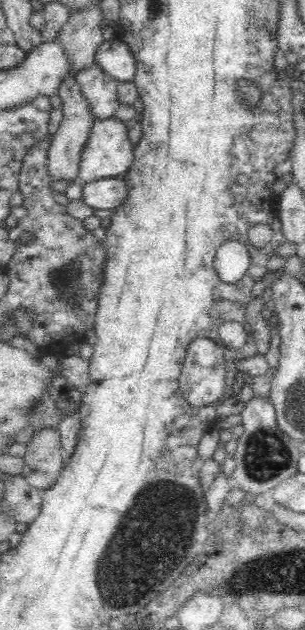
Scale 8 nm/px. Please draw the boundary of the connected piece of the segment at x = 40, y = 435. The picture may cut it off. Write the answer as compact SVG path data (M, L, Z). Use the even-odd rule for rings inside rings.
M39 428L26 445L22 476L41 491L51 487L64 466L62 454L58 428Z

